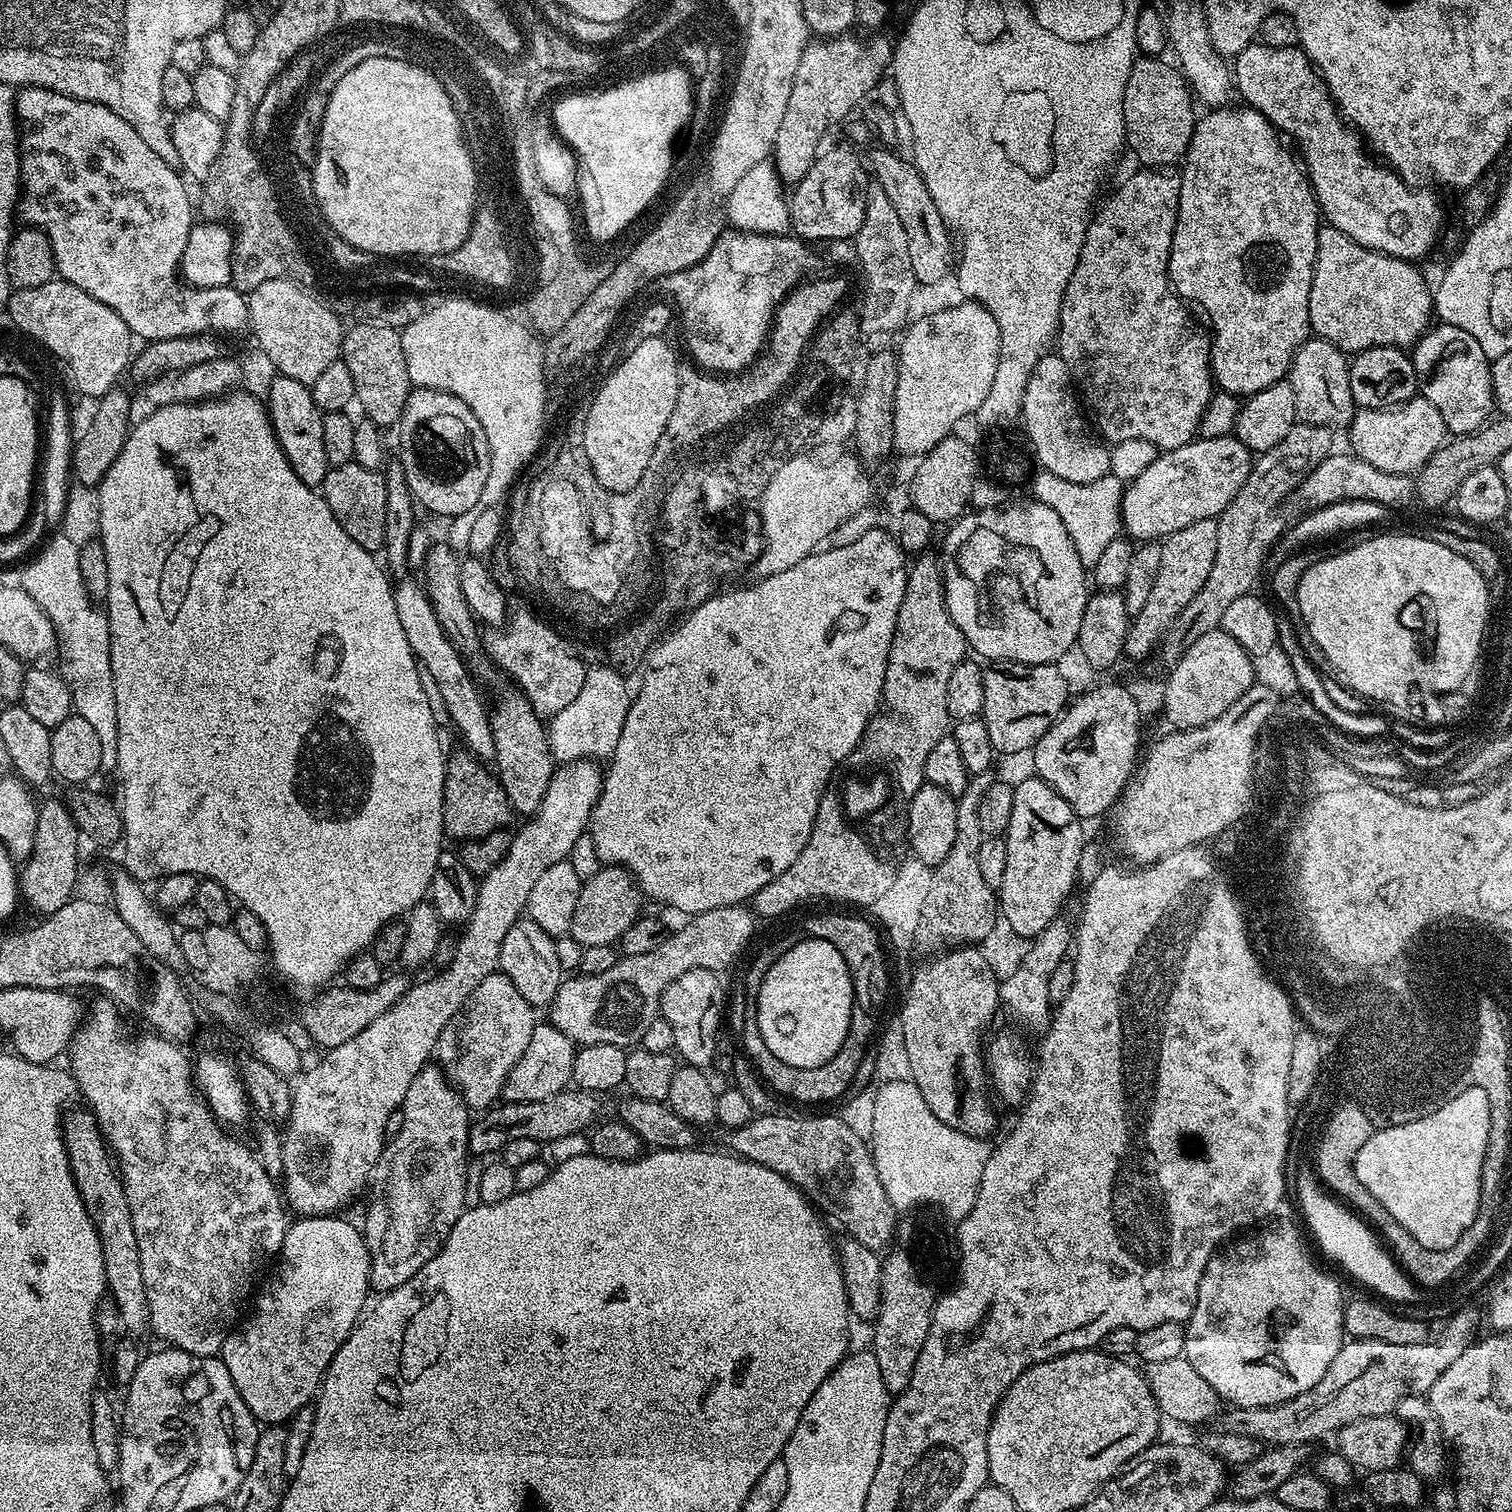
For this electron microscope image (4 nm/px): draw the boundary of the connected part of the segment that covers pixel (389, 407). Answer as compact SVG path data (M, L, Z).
M356 322L342 336L342 358L354 377L356 400L365 408L367 419L384 428L399 425L400 415L414 385L406 370L406 354L402 350L402 335L397 329L371 322Z

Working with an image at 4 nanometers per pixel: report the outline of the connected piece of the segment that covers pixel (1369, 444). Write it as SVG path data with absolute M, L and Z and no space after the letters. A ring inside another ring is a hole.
M1413 398L1394 408L1365 408L1357 411L1346 435L1352 439L1351 451L1383 472L1412 474L1424 464L1446 440L1442 414L1423 398Z

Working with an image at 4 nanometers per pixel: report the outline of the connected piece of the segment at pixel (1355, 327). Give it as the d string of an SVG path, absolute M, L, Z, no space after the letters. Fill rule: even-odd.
M1331 226L1321 227L1318 234L1318 250L1316 251L1316 265L1314 266L1314 278L1310 286L1310 326L1312 332L1315 333L1319 339L1328 340L1334 346L1338 346L1341 352L1345 354L1355 354L1357 352L1365 352L1374 346L1390 346L1391 348L1403 348L1405 350L1411 349L1416 341L1428 331L1430 321L1428 315L1431 317L1434 312L1434 292L1428 284L1424 281L1424 276L1419 272L1415 263L1399 260L1393 256L1388 256L1385 252L1372 252L1366 246L1362 246L1358 242L1354 242L1350 238L1346 238L1342 234L1342 230Z

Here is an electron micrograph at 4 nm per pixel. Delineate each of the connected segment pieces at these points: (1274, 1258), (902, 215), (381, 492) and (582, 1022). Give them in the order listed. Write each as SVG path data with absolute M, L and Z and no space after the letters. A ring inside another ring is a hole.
M1272 1228L1260 1237L1239 1240L1221 1247L1202 1274L1192 1317L1186 1321L1183 1357L1214 1386L1221 1401L1238 1408L1265 1408L1286 1402L1322 1382L1322 1374L1330 1370L1334 1354L1346 1342L1346 1295L1339 1282L1308 1257L1294 1229Z
M885 146L873 147L866 156L870 165L870 172L877 184L886 194L886 198L893 203L897 217L901 219L902 228L906 232L907 245L910 253L910 264L914 269L917 283L937 281L942 273L946 273L954 264L954 244L950 229L942 216L928 189L921 172L915 163L907 157L898 156L896 151ZM876 148L876 149L875 149ZM873 150L873 151L872 151ZM953 256L953 263L952 263Z
M361 462L343 464L337 468L329 467L322 485L324 501L334 510L334 518L362 546L373 554L379 553L386 538L386 482L384 472L375 472Z
M731 904L725 908L715 908L693 915L692 920L685 928L673 931L667 940L658 946L650 954L634 954L617 959L606 974L573 975L565 979L560 985L558 994L552 999L550 1005L550 1023L562 1034L566 1034L572 1040L573 1045L609 1044L628 1050L639 1045L644 1039L646 1030L650 1030L650 1022L654 1022L660 1016L660 999L668 986L676 978L682 978L690 970L710 970L717 974L723 973L723 968L728 968L744 952L744 947L752 940L752 931L758 923L753 909L748 906Z

